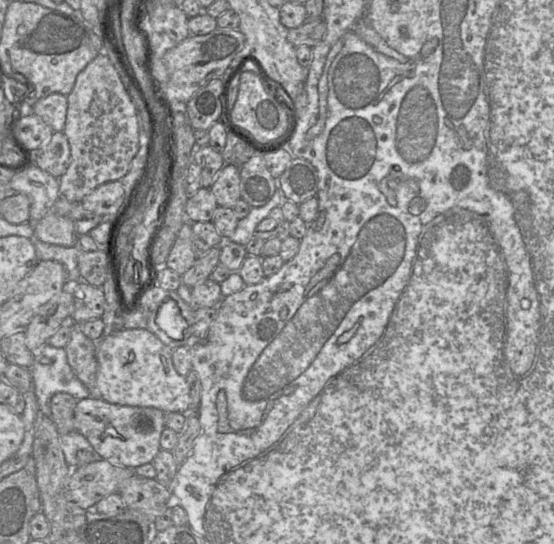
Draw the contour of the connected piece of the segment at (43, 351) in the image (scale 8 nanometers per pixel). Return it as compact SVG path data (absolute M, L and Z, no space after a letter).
M45 343L33 354L34 362L29 370L38 407L45 416L51 418L50 400L56 393L68 393L77 400L90 396L68 364L65 348Z

